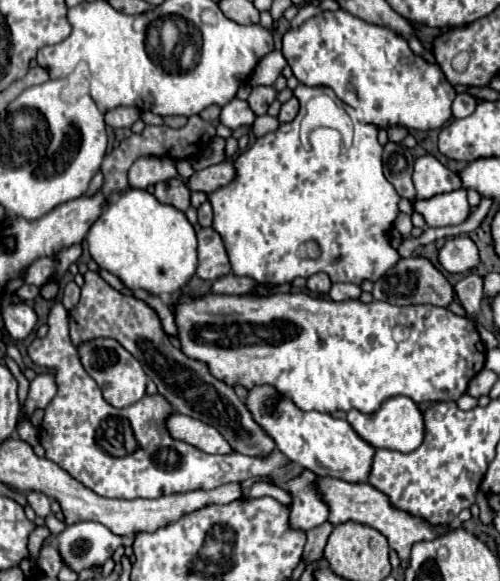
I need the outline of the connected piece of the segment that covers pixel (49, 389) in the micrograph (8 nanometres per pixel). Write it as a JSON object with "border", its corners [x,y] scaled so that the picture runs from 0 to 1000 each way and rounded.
{"border":[[[78,642],[78,645],[62,656],[58,683],[54,683],[54,690],[50,690],[50,707],[54,707],[54,714],[62,714],[74,701],[90,704],[110,680],[114,680],[110,645],[106,645],[106,642]]]}

